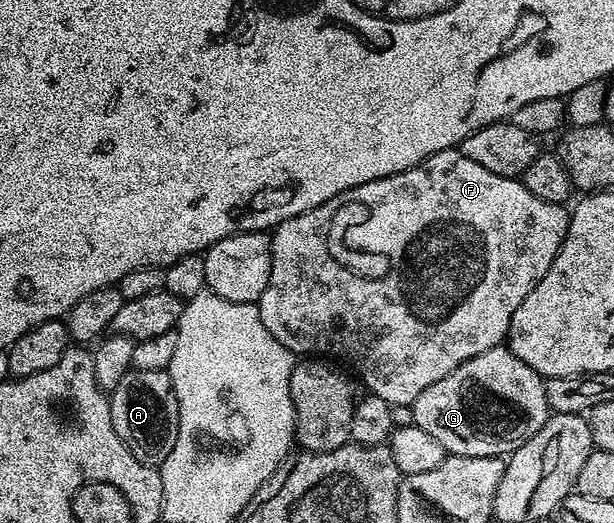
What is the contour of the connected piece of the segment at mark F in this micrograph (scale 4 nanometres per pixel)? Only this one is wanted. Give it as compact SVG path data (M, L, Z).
M447 148L410 170L354 186L314 210L276 225L271 233L272 280L258 302L259 323L275 343L286 346L292 353L300 354L313 348L328 356L341 356L364 379L371 395L393 406L411 406L426 386L434 386L434 382L446 378L446 374L462 366L464 360L497 347L507 337L514 310L526 302L526 294L530 294L530 290L534 290L534 286L538 286L538 282L548 273L562 242L568 236L569 215L569 209L563 204L551 204L542 202L542 198L534 198L534 194L530 194L519 179L494 174L486 170L486 166L478 166L478 162L470 162L470 158L456 148Z

